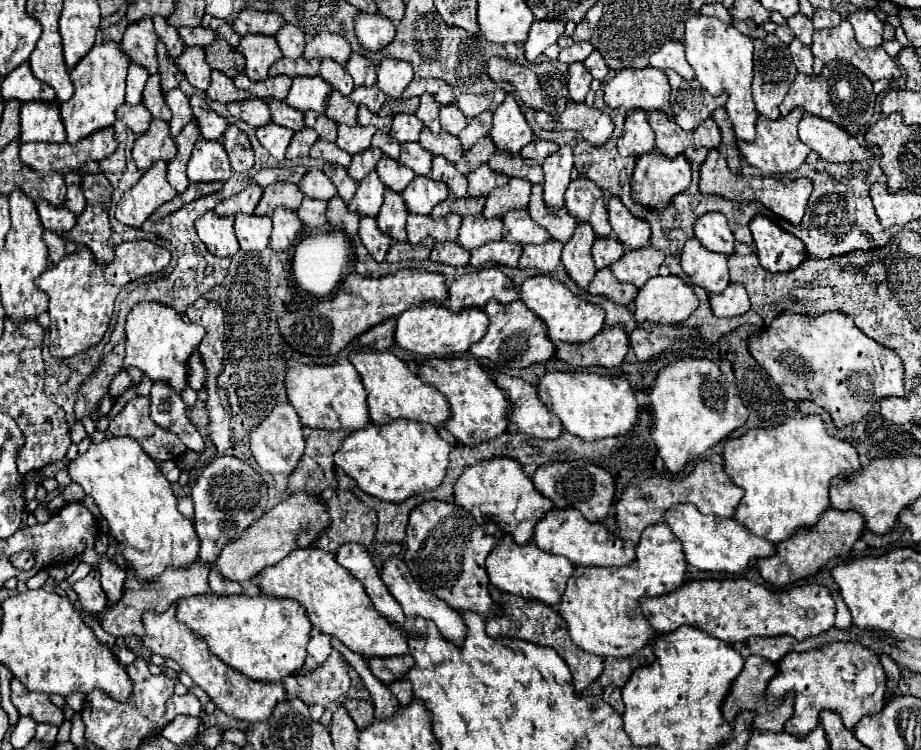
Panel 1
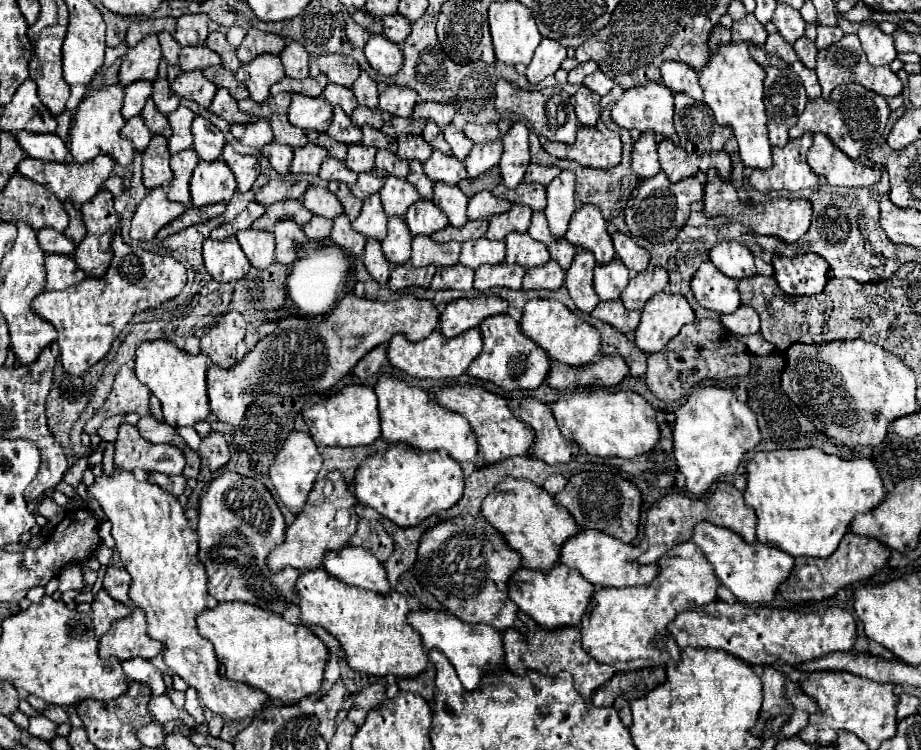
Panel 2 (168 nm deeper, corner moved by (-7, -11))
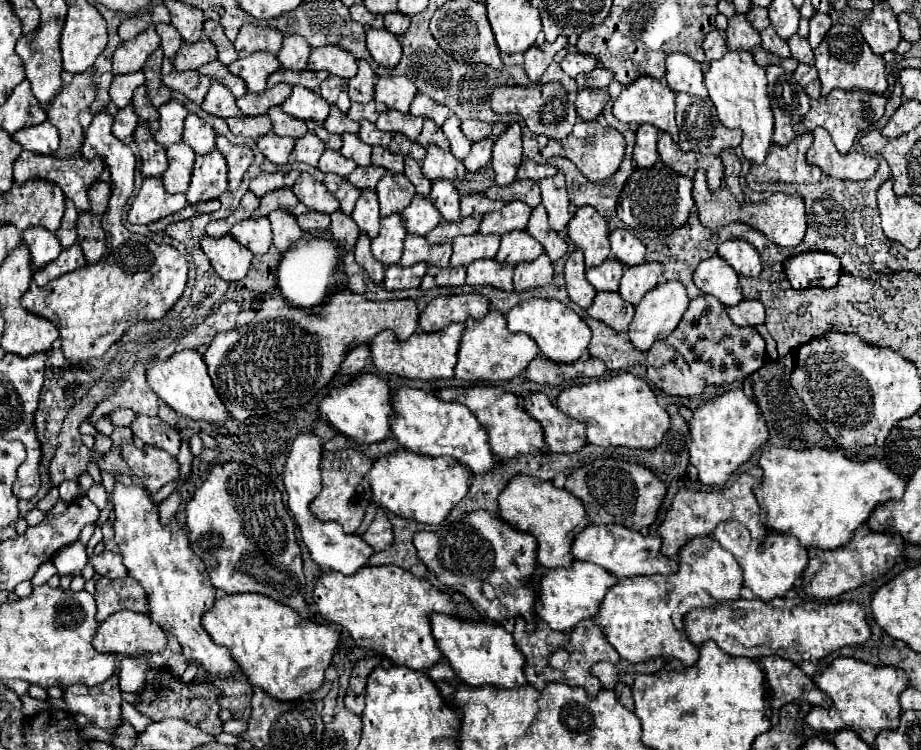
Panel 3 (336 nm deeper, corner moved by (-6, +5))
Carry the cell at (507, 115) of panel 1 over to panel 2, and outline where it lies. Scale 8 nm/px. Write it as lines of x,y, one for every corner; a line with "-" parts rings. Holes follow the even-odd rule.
518,122
508,130
508,136
504,136
502,140
504,144
504,152
500,158
500,176
506,188
516,188
522,178
524,172
530,164
530,152
528,152
528,128

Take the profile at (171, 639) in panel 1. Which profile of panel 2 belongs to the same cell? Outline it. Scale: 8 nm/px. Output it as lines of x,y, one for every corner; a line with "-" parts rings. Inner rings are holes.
114,470
114,476
100,476
96,482
88,488
88,494
96,498
106,512
108,520
112,522
112,536
116,540
116,550
120,552
120,560
128,574
132,576
130,584
130,600
136,608
146,612
148,618
148,636
154,640
160,640
164,646
164,664
172,668
188,686
198,690
198,696
202,704
212,710
214,714
222,716
224,720
240,720
240,718
254,718
262,712
262,704
268,700
268,696
248,684
228,680
222,674
222,664
214,654
214,646
204,640
198,634
196,628
196,616
204,612
206,598
208,598
208,586
206,586
206,568
198,560
198,536
192,528
188,528
188,522
184,518
184,508
178,504
176,498
172,498
168,492
162,492
160,486
138,482
132,472
128,470

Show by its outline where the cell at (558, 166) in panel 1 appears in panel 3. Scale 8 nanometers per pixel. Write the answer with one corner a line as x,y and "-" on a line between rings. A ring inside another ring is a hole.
557,172
551,178
539,180
541,186
541,204
545,206
549,214
549,224
553,230
561,232
565,230
567,222
571,220
571,210
569,210
569,196
565,188
565,174

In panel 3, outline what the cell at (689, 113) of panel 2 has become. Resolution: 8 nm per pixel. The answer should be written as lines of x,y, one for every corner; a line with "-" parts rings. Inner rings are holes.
685,92
677,94
677,124
679,124
679,146
681,150
701,152
701,154
721,154
723,148
737,148
741,144
741,132
737,128
725,128
715,116
715,106
709,98
691,96

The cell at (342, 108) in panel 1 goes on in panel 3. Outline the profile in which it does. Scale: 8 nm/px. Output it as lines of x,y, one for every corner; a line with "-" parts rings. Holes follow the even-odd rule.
331,106
331,112
327,116
327,120
323,122
323,126
329,130
329,132
335,132
335,134
345,134
345,132
351,132
351,134
357,134
359,132
359,124
353,122
347,114
343,114
339,108

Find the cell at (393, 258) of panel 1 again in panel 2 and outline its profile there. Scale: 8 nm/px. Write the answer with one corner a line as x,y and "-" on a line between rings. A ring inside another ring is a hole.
410,264
396,266
396,268
392,270
392,274
390,274
388,288
390,288
392,292
404,290
404,288
412,288
412,286
428,288
434,272
436,272
434,266
428,266
428,268
410,268

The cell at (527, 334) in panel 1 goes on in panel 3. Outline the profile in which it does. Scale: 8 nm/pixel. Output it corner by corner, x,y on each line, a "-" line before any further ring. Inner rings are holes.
491,308
483,320
467,318
467,328
459,346
459,360
455,366
455,378
459,380
487,380
487,382
501,382
513,380
527,370
527,364
539,354
539,346
527,334
511,334
507,330
505,316

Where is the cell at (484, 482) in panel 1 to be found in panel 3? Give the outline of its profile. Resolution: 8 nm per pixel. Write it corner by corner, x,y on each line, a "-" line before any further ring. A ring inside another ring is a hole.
519,474
507,482
497,498
497,504
499,514
505,522
517,526
519,530
531,532
537,538
537,562
541,566
567,568
567,564
573,562
573,556
569,552
571,540
589,524
585,508
583,504
579,504
579,500
575,500
575,496
571,496
567,490
555,488
551,482

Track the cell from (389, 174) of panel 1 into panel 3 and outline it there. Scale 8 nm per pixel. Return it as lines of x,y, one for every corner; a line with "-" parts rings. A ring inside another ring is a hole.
389,170
379,180
375,190
379,196
379,204
381,204
381,216
393,214
393,212
403,212
409,206
411,198
415,196
415,188
407,180
407,176
405,174
393,174

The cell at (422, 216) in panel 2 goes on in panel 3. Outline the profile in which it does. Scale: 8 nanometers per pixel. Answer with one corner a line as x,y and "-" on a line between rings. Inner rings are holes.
415,194
411,204
401,212
401,218
405,222
407,232
425,236
431,228
435,228
441,222
439,210
435,210
435,204
431,204
429,198

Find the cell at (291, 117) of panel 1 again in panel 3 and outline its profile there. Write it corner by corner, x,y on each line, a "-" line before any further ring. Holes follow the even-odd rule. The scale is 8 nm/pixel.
271,106
269,108
269,118
273,122
273,132
279,136
291,136
291,138
301,138
307,134
305,120
293,118
281,110
281,106

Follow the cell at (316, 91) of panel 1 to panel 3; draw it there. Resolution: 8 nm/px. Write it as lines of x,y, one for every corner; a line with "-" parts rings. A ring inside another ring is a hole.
293,86
291,96
281,104
281,108
289,116
301,120
315,120
315,122
323,122
329,114
329,102
303,86

